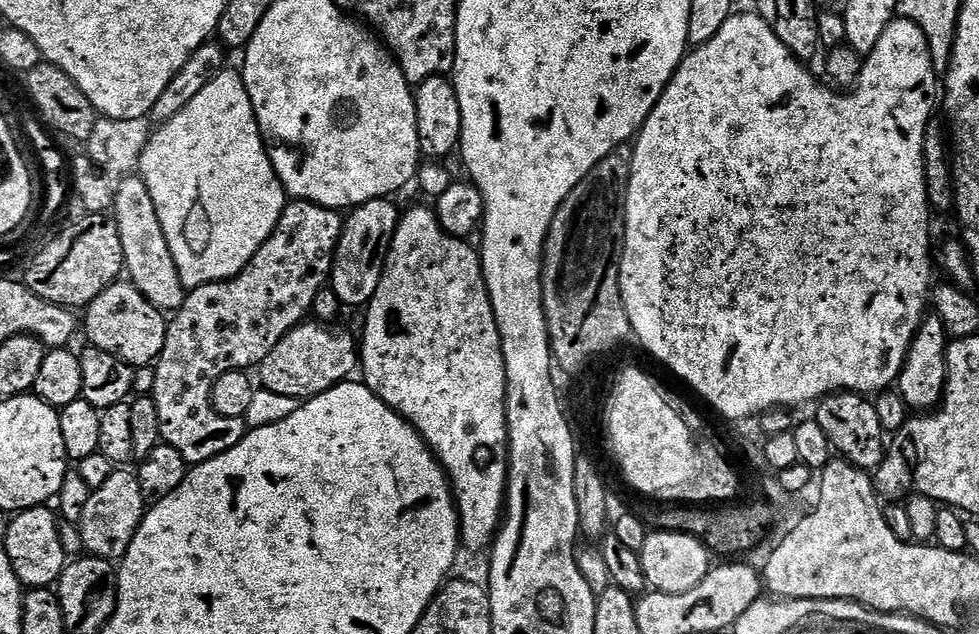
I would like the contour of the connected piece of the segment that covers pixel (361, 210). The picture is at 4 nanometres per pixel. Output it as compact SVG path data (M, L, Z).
M388 198L372 199L370 202L359 204L357 208L347 213L340 230L340 239L334 249L332 264L332 282L330 288L340 300L341 305L367 305L374 290L378 286L378 261L385 251L386 245L398 223L392 200Z

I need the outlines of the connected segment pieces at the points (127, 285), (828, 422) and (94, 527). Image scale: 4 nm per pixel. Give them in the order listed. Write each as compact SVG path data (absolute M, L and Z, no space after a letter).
M117 282L102 290L98 298L86 305L84 314L82 332L88 335L87 343L127 365L151 365L163 350L165 317L160 317L163 316L161 309L155 308L131 282Z
M836 391L821 397L815 407L814 421L823 430L831 449L841 459L867 472L874 472L880 467L886 455L886 433L869 399L859 393Z
M112 470L100 486L89 491L78 523L78 535L85 553L101 558L112 558L115 552L116 555L123 553L140 525L146 511L146 497L135 475L124 471L128 470Z

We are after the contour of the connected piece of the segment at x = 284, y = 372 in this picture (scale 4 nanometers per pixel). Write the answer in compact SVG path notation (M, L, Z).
M308 323L295 324L265 353L258 365L261 389L293 398L307 398L347 381L351 377L348 375L357 371L358 344L355 339L351 340L344 332L331 332L327 323Z

